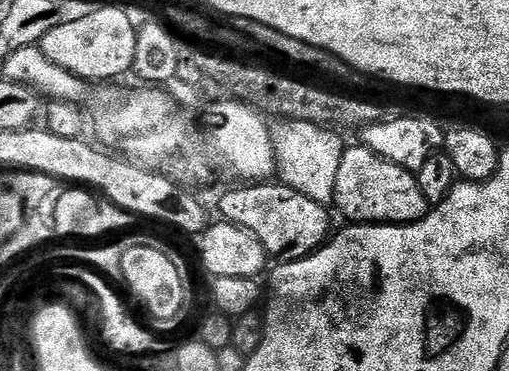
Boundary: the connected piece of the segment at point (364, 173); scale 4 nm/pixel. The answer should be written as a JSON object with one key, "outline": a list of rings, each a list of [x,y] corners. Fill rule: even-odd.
{"outline":[[[345,146],[334,182],[334,207],[348,218],[345,220],[357,223],[415,223],[428,214],[430,204],[426,197],[422,197],[422,189],[413,172],[402,169],[402,165],[394,165],[394,161],[386,161],[386,157],[378,157],[378,153],[368,147],[355,146]]]}

